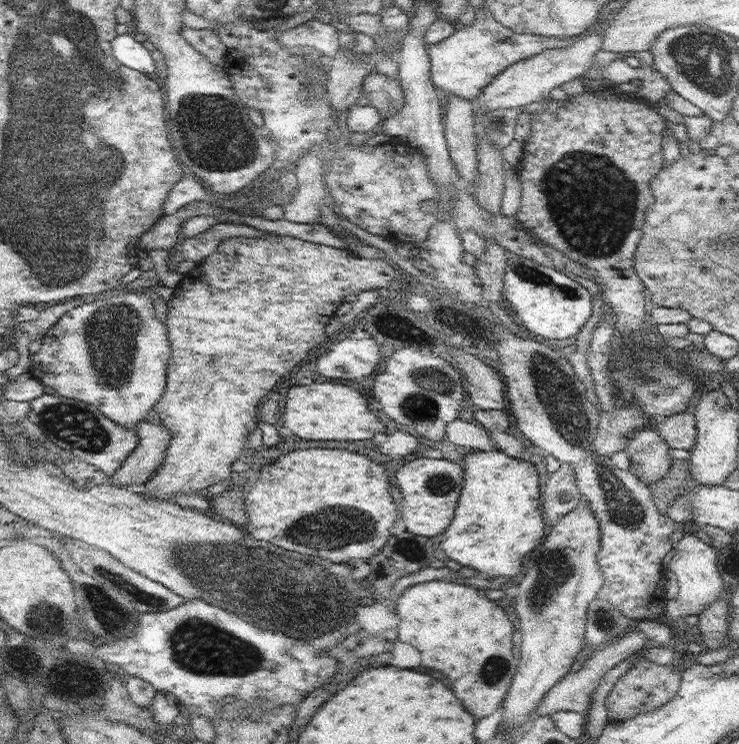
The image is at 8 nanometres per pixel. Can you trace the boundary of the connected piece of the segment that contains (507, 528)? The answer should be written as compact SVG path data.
M472 451L464 460L464 488L454 519L443 532L438 547L446 556L478 570L488 579L516 576L524 558L545 540L548 529L540 510L539 478L534 465L504 452Z

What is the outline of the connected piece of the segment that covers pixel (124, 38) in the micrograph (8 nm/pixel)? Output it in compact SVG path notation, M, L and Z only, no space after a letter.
M130 34L116 36L111 42L111 48L113 56L127 68L144 75L149 75L157 69L150 50L146 49L141 42L136 42Z

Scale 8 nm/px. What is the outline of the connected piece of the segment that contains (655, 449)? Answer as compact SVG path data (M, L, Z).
M650 425L628 436L625 452L632 460L633 474L649 484L661 480L668 473L673 458L668 443Z

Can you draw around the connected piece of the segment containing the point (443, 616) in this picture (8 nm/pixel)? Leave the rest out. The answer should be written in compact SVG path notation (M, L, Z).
M434 580L406 588L395 610L400 616L398 640L418 648L422 664L440 670L448 678L448 686L462 700L464 708L478 720L495 712L519 665L512 654L515 629L502 608L472 586Z

